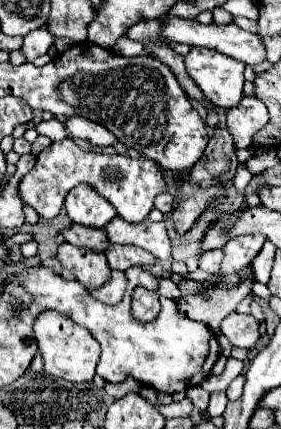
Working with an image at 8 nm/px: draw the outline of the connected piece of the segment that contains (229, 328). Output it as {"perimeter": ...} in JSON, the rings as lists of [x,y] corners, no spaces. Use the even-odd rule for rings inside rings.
{"perimeter":[[[233,312],[221,322],[221,332],[237,348],[253,348],[259,340],[259,322],[251,314]]]}

